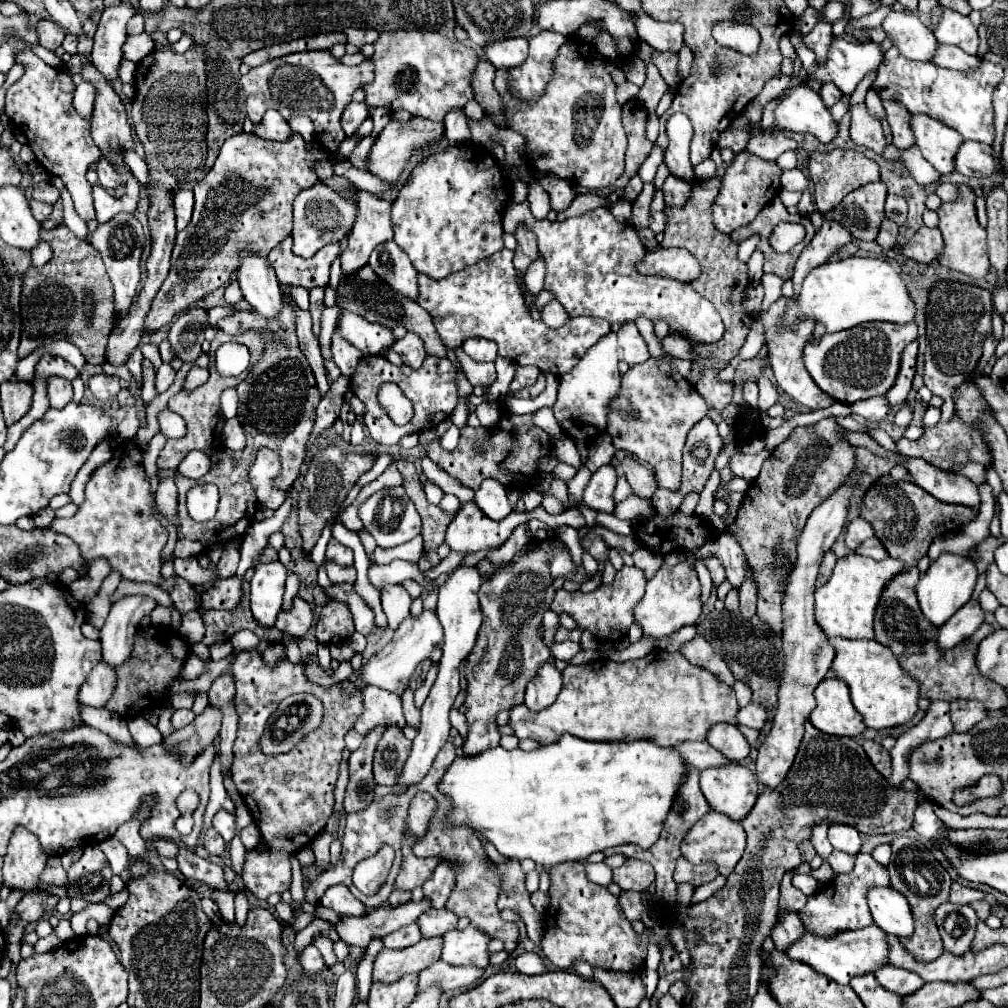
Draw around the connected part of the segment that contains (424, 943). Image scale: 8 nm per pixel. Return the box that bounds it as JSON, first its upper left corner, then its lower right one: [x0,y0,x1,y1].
[373,937,441,983]

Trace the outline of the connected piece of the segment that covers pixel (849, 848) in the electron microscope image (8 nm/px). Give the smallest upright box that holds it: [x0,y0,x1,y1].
[827,823,861,855]

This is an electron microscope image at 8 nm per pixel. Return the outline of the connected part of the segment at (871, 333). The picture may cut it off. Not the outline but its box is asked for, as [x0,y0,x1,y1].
[803,323,917,403]

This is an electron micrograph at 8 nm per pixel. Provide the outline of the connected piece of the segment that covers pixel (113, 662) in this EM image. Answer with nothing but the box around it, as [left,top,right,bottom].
[101,595,159,667]

